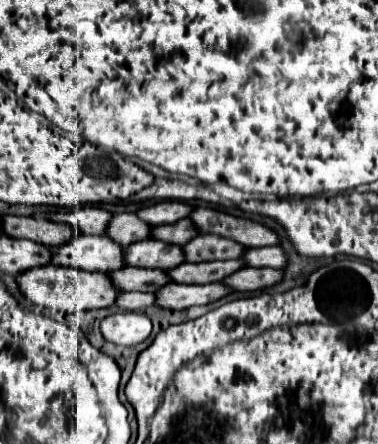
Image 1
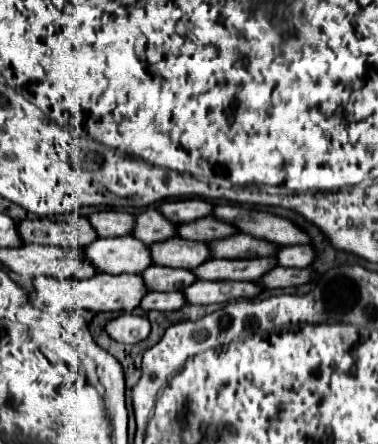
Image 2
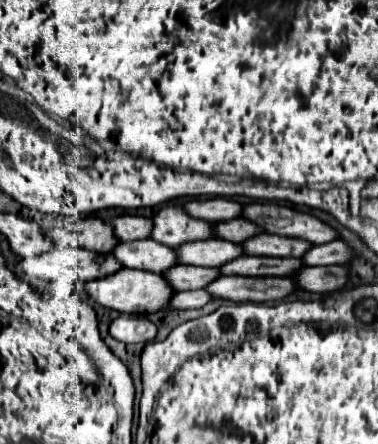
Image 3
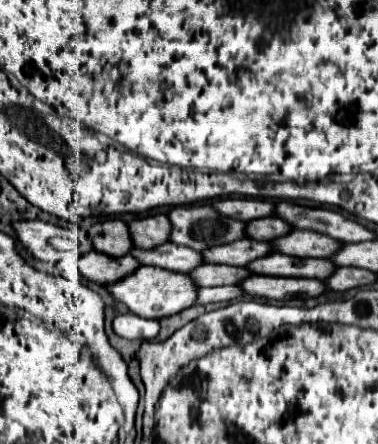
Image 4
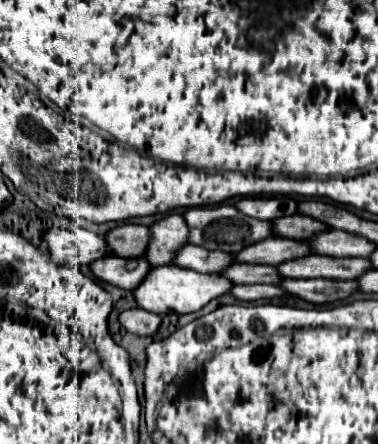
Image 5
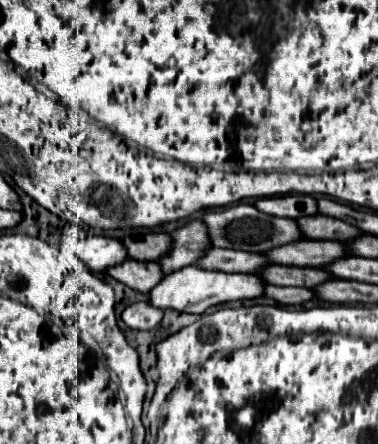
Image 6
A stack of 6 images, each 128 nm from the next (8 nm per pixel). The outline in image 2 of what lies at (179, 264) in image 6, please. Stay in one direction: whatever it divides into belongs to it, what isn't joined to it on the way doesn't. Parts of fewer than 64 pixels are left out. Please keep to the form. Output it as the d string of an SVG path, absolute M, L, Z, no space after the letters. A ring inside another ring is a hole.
M96 212L90 218L90 224L98 232L98 236L104 238L116 238L116 236L126 236L132 232L132 224L136 224L136 216L128 212Z

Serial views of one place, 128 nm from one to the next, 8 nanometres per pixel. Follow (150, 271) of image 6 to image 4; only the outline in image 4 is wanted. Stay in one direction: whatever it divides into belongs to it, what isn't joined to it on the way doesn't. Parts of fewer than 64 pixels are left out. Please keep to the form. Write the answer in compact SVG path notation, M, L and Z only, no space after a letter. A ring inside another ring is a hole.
M92 250L82 256L82 260L78 262L78 268L88 280L108 286L108 284L114 284L114 282L130 276L136 268L140 268L140 262L130 254L122 256L122 258L112 258L102 252Z

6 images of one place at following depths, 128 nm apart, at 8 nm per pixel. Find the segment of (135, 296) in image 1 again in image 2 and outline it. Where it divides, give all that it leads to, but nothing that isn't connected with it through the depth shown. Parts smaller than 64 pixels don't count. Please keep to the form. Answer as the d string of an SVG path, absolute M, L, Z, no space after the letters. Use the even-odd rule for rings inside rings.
M148 292L140 304L144 312L150 310L180 310L188 300L184 292Z

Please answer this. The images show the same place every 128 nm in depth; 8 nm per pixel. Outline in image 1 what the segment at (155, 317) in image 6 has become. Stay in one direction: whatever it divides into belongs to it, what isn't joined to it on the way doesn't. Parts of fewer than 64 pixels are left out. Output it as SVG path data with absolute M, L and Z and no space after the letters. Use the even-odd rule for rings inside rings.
M120 312L106 316L100 324L102 336L120 346L136 346L152 332L152 322L142 312Z

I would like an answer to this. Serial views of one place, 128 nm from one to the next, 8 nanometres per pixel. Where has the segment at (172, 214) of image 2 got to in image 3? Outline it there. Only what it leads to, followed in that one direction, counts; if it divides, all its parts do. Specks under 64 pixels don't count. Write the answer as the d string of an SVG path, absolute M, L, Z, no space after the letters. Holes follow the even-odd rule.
M228 198L192 200L184 204L184 210L188 210L190 216L200 216L202 220L212 220L212 222L226 222L242 216L242 204Z

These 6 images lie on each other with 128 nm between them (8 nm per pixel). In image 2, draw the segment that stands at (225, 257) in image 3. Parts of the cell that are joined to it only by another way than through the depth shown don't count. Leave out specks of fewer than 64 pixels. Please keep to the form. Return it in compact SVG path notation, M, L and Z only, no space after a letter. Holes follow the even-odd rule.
M178 236L174 240L152 244L150 252L154 264L170 266L170 268L188 268L188 270L194 270L212 258L210 246L206 242L184 240Z

